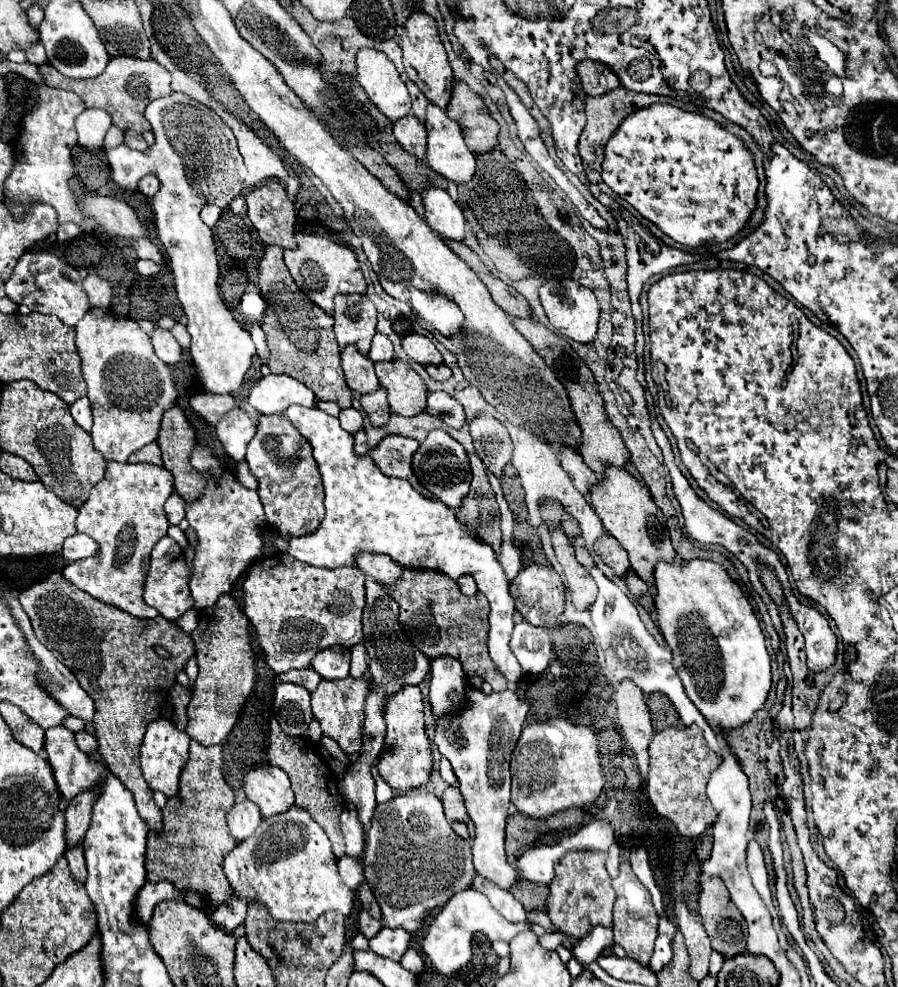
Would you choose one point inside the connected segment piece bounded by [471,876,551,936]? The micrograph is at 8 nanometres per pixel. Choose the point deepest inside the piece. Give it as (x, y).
(504, 902)

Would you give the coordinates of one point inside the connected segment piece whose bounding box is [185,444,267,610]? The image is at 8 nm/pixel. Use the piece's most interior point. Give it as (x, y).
(227, 517)

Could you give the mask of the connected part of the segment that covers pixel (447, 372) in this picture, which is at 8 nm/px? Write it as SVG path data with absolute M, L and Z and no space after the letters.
M439 364L439 366L425 366L427 374L433 378L433 380L449 380L451 378L451 368L447 364Z

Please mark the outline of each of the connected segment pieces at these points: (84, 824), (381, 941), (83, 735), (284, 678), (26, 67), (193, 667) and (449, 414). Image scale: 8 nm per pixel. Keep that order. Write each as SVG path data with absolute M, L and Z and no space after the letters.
M87 790L81 792L77 798L73 798L65 810L65 838L67 848L75 848L75 844L83 844L85 832L89 830L91 820L91 806L95 802L97 792Z
M383 926L375 938L369 940L369 948L385 958L401 962L405 950L409 948L411 934L405 928L387 928Z
M85 730L77 732L77 734L75 734L75 740L77 740L77 746L79 746L85 754L91 754L91 752L97 750L97 740L95 740L95 736L89 734L89 732L85 732Z
M307 668L307 670L291 670L291 672L285 672L285 674L279 674L277 678L279 678L281 682L299 684L299 686L307 688L309 692L315 692L317 684L321 682L321 676L319 676L313 668Z
M7 60L5 66L9 68L9 72L17 72L17 74L21 74L23 78L33 80L37 86L43 86L43 84L45 84L45 82L43 82L43 76L39 76L39 68L33 66L33 64L29 64L29 62L25 62L25 64L13 64L13 62Z
M191 656L183 668L183 672L189 676L189 688L195 686L195 680L197 680L197 672L199 672L199 666L197 666L197 658Z
M431 392L427 398L427 412L441 418L451 428L461 428L465 424L463 406L447 392Z

